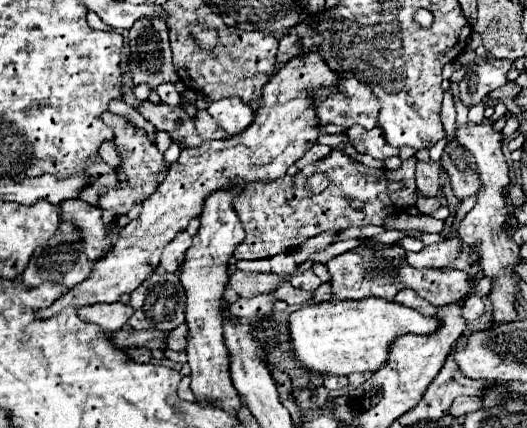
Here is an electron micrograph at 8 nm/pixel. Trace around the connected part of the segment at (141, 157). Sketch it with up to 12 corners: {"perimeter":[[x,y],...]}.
{"perimeter":[[102,114],[122,158],[118,180],[98,198],[100,212],[126,214],[168,172],[144,130]]}

